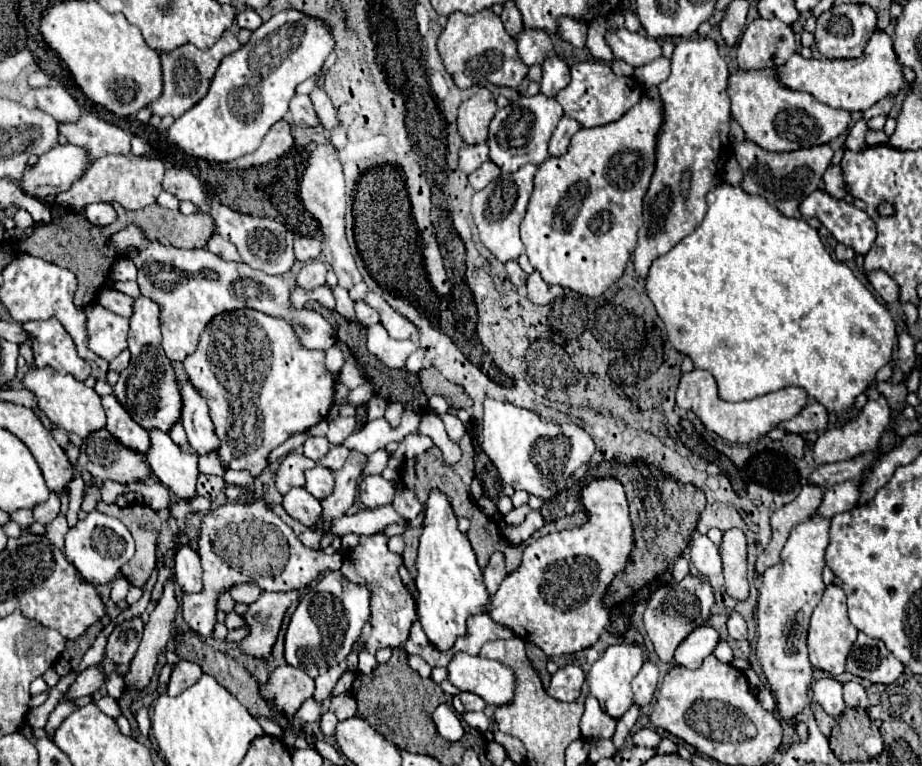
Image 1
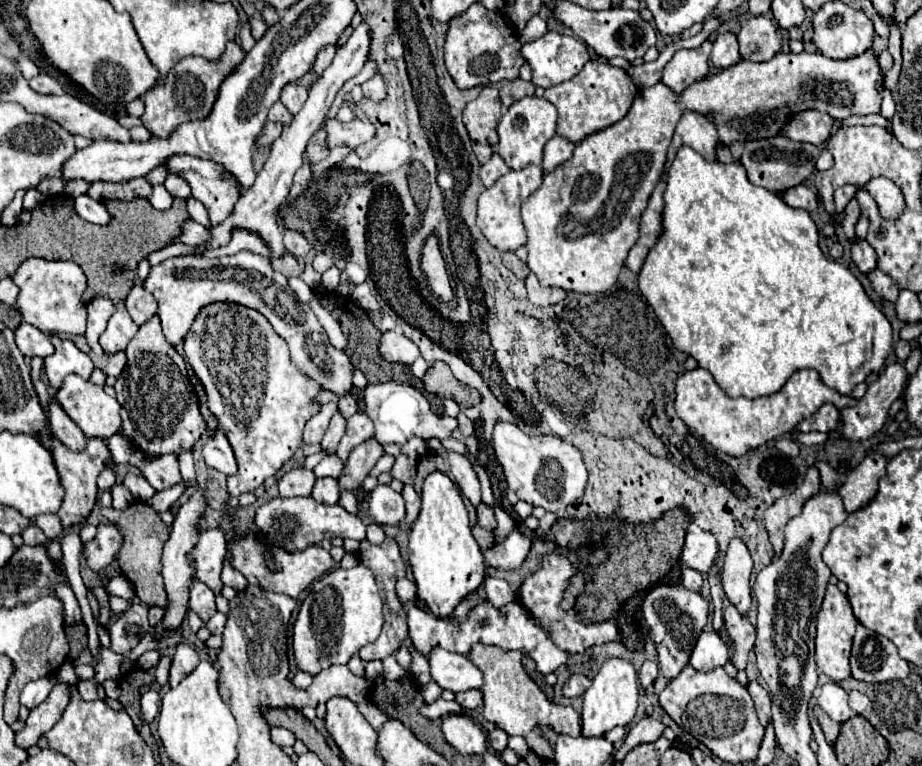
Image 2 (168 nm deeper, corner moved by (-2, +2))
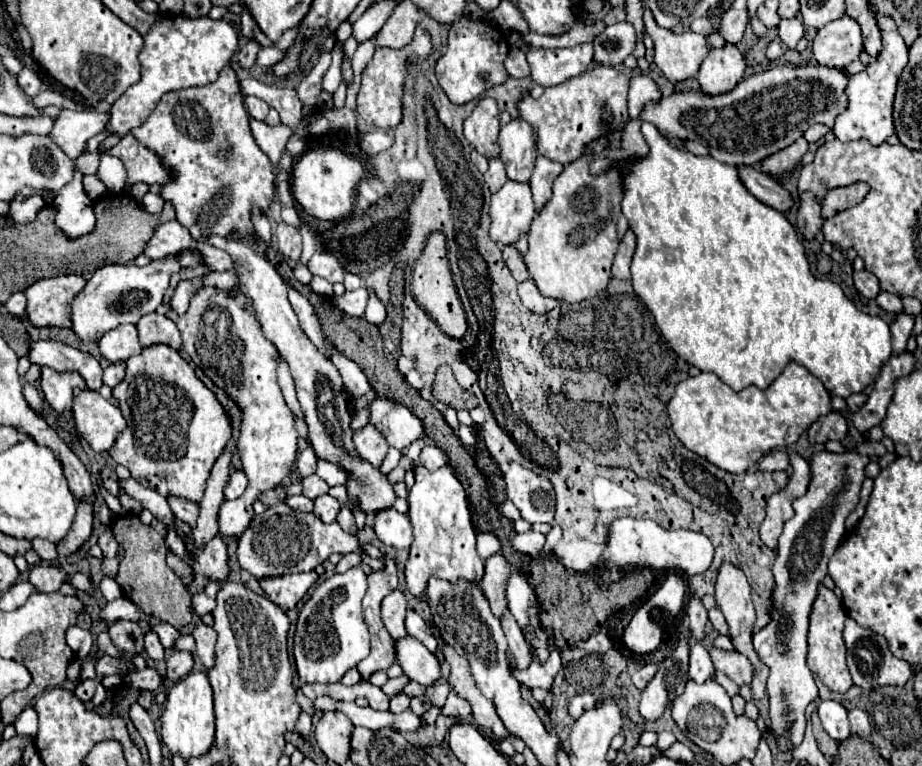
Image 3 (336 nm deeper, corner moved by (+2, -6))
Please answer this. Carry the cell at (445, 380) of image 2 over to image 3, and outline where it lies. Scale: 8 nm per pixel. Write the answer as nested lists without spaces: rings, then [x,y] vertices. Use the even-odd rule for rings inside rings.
[[[443,365],[437,369],[437,375],[435,375],[435,381],[431,385],[431,393],[437,401],[441,401],[443,405],[447,407],[453,407],[453,409],[473,409],[477,407],[477,397],[469,391],[465,391],[453,377],[453,371],[451,367]]]

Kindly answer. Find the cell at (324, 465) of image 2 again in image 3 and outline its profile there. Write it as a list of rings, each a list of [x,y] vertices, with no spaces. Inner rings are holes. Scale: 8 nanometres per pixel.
[[[309,475],[303,479],[303,495],[309,499],[315,499],[319,495],[325,495],[329,491],[329,485],[319,475]]]

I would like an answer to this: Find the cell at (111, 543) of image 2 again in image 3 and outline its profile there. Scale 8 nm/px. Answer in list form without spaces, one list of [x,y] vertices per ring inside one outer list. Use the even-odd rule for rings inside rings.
[[[101,527],[101,531],[99,531],[99,547],[103,551],[103,557],[115,557],[117,555],[119,545],[113,539],[113,533],[111,533],[109,527]]]

